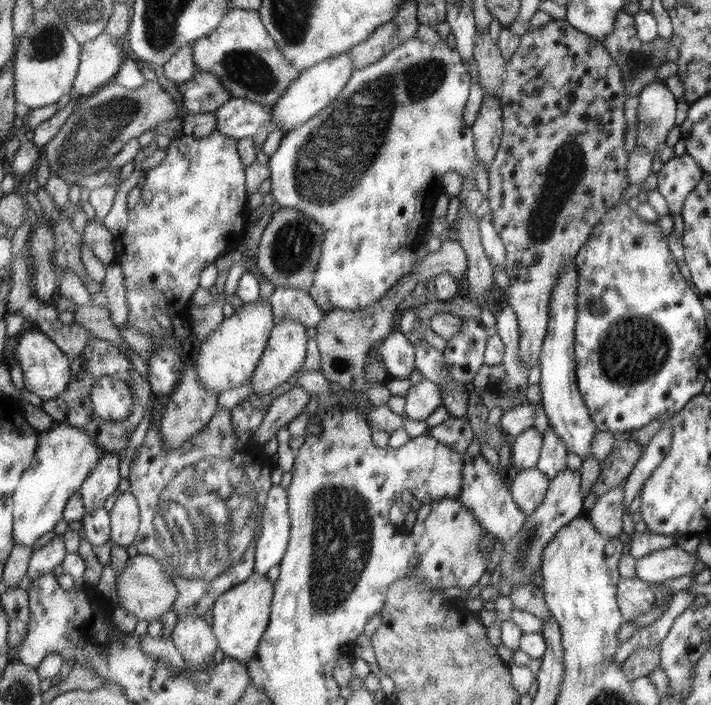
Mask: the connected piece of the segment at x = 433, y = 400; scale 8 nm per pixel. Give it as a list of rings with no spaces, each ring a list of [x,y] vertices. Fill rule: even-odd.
[[[422,379],[416,386],[411,386],[405,397],[403,414],[410,420],[426,420],[436,408],[440,408],[443,404],[440,387],[425,379]]]

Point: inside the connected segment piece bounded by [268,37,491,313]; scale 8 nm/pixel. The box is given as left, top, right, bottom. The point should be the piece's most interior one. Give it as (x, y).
(364, 168)

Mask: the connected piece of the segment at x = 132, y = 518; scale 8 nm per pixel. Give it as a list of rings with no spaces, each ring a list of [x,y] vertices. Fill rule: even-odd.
[[[117,491],[117,500],[110,511],[112,521],[112,535],[110,541],[113,544],[128,547],[136,542],[140,531],[140,505],[137,498],[130,492]]]

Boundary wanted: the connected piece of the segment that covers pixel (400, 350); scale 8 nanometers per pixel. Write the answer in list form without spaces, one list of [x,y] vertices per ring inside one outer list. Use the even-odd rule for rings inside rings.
[[[399,329],[379,343],[385,370],[389,378],[410,379],[410,372],[417,368],[415,346]]]

